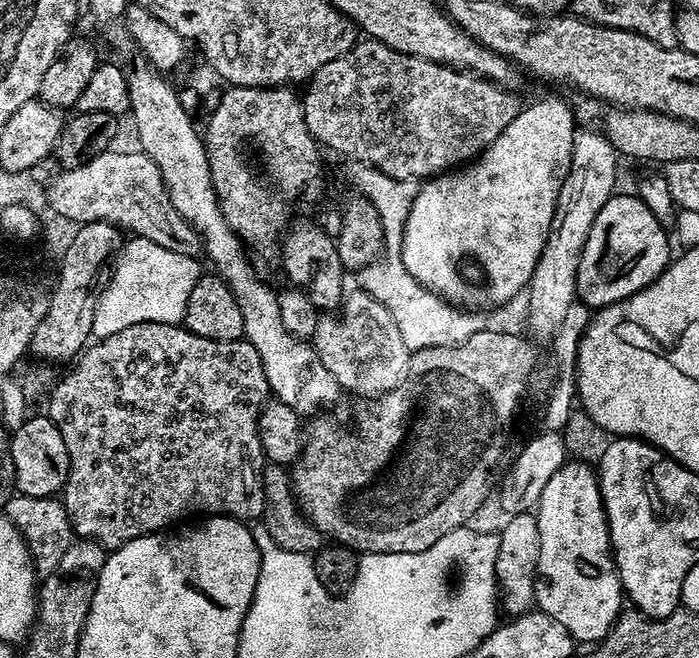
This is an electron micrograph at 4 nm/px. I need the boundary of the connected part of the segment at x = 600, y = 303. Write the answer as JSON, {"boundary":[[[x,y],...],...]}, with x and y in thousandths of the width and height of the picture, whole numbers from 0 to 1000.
{"boundary":[[[877,295],[861,313],[850,343],[844,343],[844,362],[838,362],[835,389],[830,395],[827,450],[831,457],[853,462],[854,470],[886,456],[901,453],[913,441],[938,427],[963,394],[956,378],[951,342],[924,312],[914,296]]]}

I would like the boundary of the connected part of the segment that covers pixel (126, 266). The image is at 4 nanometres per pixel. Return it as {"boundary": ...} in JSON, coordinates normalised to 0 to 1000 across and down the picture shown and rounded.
{"boundary":[[[189,362],[185,366],[165,391],[160,421],[157,413],[152,430],[144,436],[132,485],[133,512],[169,508],[180,502],[180,495],[209,489],[258,492],[263,485],[272,441],[278,441],[288,422],[288,397],[282,391],[249,386],[213,365]]]}

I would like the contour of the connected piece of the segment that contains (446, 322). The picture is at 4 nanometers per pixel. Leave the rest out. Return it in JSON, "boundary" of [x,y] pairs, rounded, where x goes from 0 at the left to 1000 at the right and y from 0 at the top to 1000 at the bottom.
{"boundary":[[[516,412],[512,419],[512,432],[542,462],[552,465],[552,471],[558,471],[587,532],[619,529],[621,526],[649,526],[667,520],[678,508],[694,503],[695,492],[684,476],[662,474],[658,470],[662,467],[624,448],[617,438],[605,438],[585,413],[578,412],[574,418],[554,419],[551,426],[544,424],[544,419],[529,422]]]}

